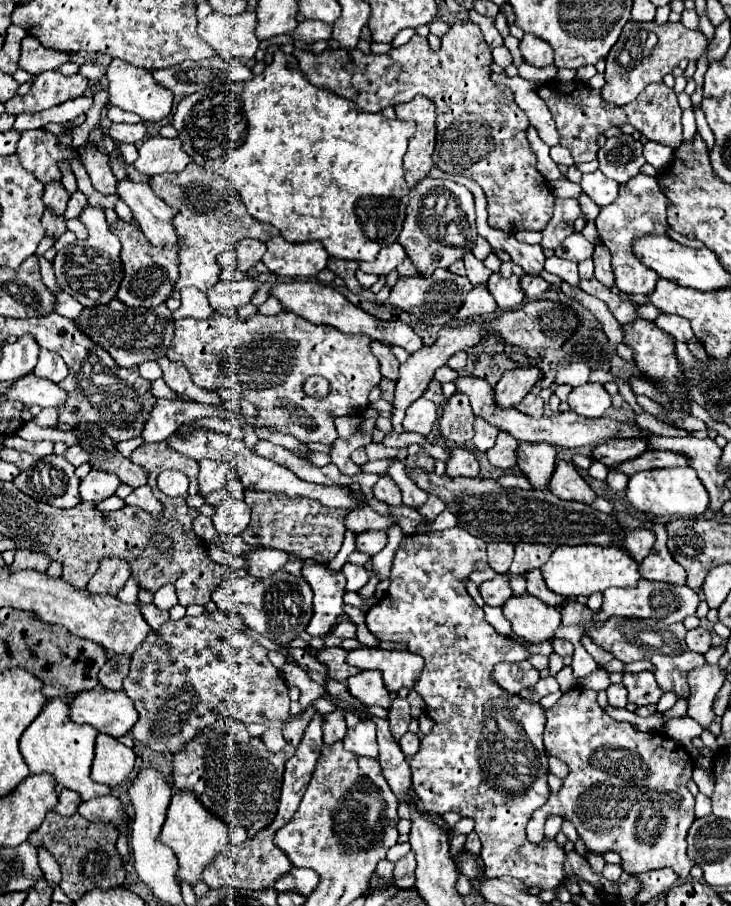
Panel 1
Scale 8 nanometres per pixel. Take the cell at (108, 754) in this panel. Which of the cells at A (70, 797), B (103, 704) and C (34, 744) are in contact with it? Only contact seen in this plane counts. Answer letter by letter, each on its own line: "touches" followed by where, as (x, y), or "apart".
A: apart
B: touches (109, 735)
C: touches (91, 765)

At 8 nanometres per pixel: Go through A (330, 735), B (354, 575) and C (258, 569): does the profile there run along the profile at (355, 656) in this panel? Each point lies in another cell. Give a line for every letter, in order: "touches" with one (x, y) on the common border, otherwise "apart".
A: apart
B: apart
C: apart

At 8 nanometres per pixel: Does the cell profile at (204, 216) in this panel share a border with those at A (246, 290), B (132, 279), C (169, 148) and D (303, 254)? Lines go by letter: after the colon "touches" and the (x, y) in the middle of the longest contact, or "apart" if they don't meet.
A: touches (212, 286)
B: touches (178, 269)
C: touches (171, 171)
D: touches (272, 236)

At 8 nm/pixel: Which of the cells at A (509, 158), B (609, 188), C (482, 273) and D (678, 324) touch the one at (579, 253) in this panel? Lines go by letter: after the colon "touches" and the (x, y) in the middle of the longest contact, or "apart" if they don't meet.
A: apart
B: apart
C: apart
D: apart

